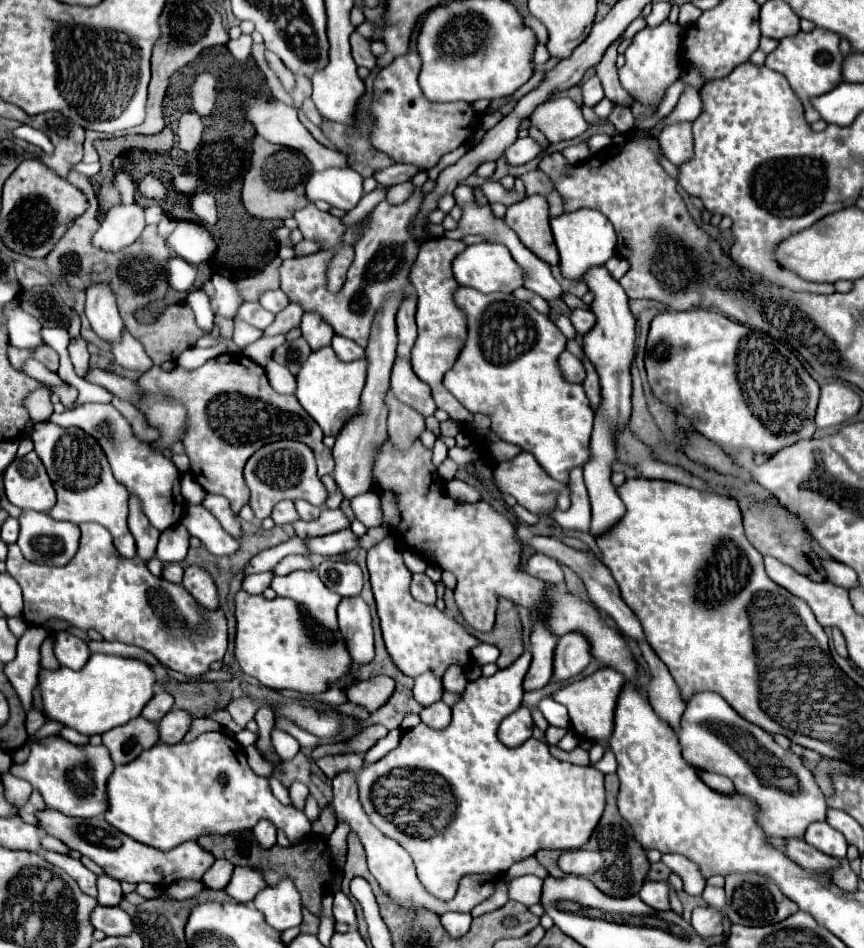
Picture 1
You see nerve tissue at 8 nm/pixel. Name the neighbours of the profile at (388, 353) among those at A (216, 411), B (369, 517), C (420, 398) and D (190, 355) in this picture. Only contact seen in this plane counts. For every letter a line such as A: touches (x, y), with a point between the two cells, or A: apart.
A: touches (333, 459)
B: touches (360, 494)
C: touches (390, 374)
D: apart

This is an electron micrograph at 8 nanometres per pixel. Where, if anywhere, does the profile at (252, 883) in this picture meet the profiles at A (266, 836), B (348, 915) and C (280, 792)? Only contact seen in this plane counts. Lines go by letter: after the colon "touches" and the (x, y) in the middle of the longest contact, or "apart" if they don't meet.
A: apart
B: apart
C: apart

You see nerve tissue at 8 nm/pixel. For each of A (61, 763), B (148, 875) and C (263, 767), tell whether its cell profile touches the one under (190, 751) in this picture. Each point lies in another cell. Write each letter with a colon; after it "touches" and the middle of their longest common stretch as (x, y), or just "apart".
A: touches (106, 791)
B: touches (143, 842)
C: touches (250, 767)

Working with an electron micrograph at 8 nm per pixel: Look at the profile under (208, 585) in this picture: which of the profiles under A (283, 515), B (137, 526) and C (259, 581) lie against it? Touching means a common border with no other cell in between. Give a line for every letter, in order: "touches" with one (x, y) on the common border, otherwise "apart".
A: apart
B: apart
C: apart

